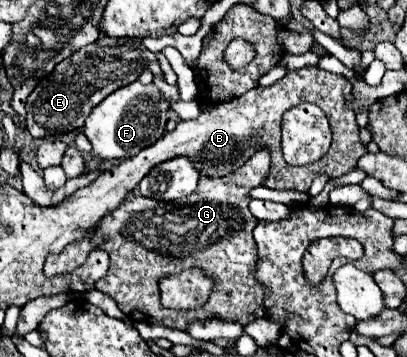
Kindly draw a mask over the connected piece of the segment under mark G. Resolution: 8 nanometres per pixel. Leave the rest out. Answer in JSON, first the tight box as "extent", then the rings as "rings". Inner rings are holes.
{"extent":[44,146,270,330],"rings":[[[260,146],[238,170],[220,178],[202,176],[196,192],[184,200],[162,202],[136,194],[132,200],[122,202],[120,208],[100,220],[96,236],[76,240],[60,254],[48,254],[44,276],[54,278],[70,274],[82,266],[91,250],[104,248],[110,256],[110,270],[102,280],[98,280],[96,288],[116,300],[118,308],[138,322],[188,330],[192,322],[204,318],[220,318],[244,326],[256,318],[268,318],[268,310],[264,306],[266,288],[256,278],[258,252],[252,230],[256,228],[258,218],[248,210],[252,200],[250,190],[262,186],[268,174],[270,148]],[[82,242],[84,246],[80,246]],[[184,268],[202,268],[212,276],[220,276],[220,288],[212,292],[212,300],[208,300],[204,308],[172,312],[160,304],[158,278]]]}

